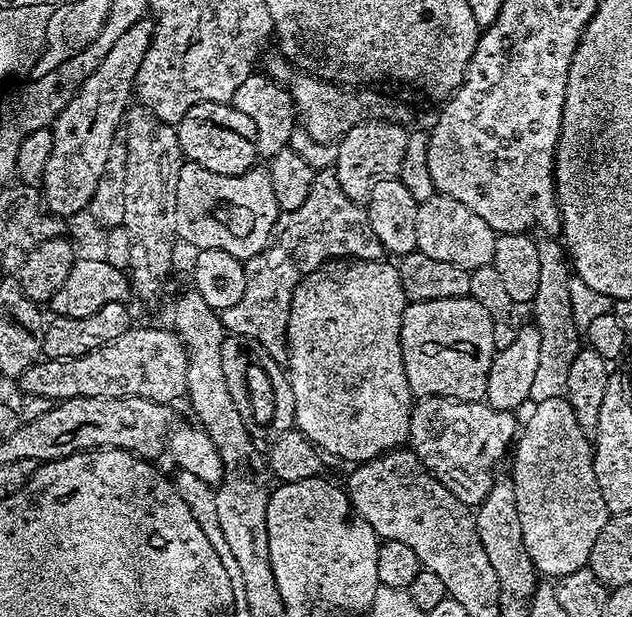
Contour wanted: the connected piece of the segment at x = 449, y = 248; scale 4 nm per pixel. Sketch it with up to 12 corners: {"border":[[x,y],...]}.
{"border":[[461,200],[419,203],[417,249],[466,270],[491,265],[497,235]]}

